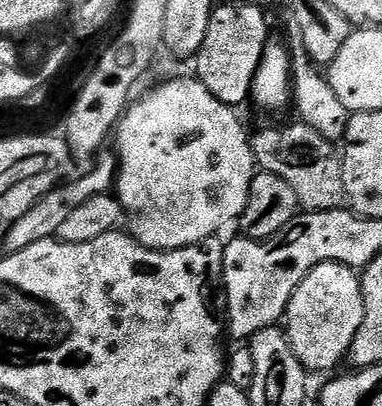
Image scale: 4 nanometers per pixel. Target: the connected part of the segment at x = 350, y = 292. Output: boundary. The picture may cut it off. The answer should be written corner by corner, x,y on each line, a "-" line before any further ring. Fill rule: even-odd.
325,262
304,276
296,288
292,300
286,309
284,333
290,342
292,352
302,361
307,371
330,370
338,366
349,355
350,345
364,318
364,298
362,296
362,279
351,267
343,262

